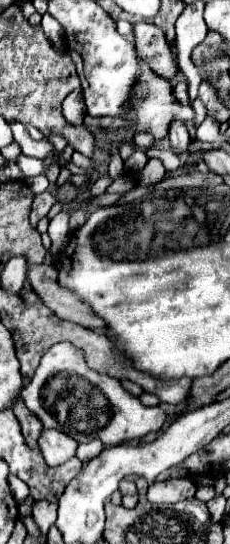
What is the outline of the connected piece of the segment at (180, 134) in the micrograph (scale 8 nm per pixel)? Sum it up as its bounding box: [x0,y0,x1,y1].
[169,121,191,153]

